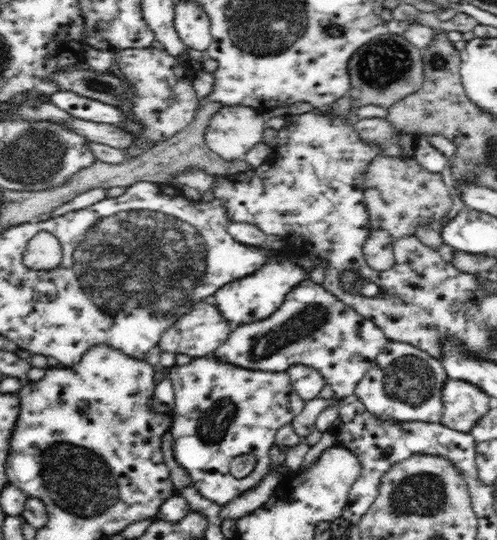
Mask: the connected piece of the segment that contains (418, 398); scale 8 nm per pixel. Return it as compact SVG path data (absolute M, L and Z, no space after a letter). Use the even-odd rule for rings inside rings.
M389 340L356 385L355 395L378 420L440 423L444 408L442 388L446 380L447 372L436 357L416 345Z

